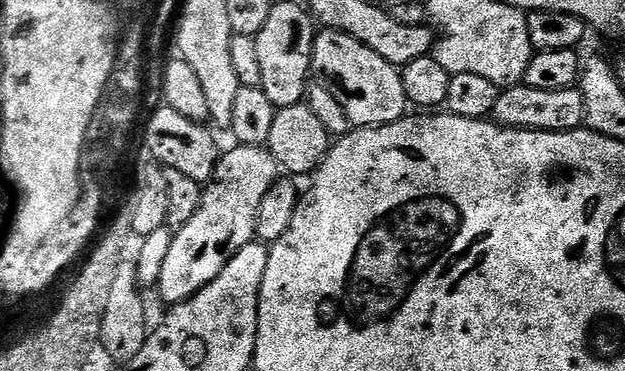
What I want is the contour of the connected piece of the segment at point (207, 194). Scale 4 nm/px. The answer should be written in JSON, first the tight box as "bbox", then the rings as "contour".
{"bbox":[155,145,279,305],"contour":[[[233,145],[229,152],[222,154],[217,160],[217,167],[213,170],[213,178],[201,192],[201,204],[195,209],[195,217],[187,221],[182,227],[176,228],[171,249],[167,249],[167,257],[163,260],[163,273],[155,290],[161,294],[165,305],[182,303],[190,299],[199,289],[203,289],[243,249],[243,245],[254,242],[257,234],[257,214],[259,205],[263,205],[263,197],[272,189],[279,178],[277,159],[265,147],[243,147]]]}

